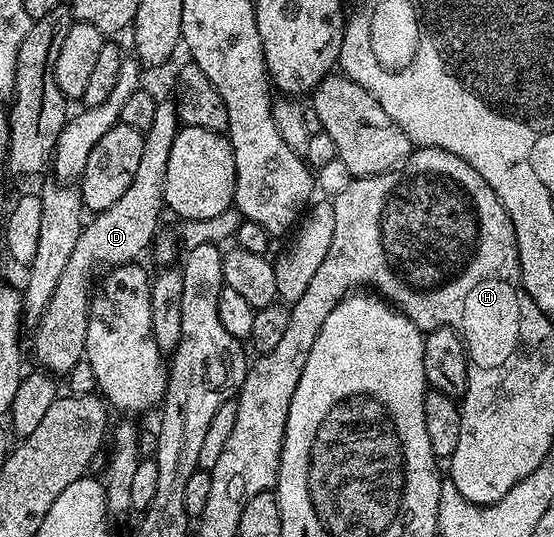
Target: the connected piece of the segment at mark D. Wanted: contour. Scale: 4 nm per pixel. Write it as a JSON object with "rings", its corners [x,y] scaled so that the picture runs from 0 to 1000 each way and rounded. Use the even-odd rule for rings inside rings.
{"rings":[[[287,190],[282,225],[274,225],[260,248],[260,285],[253,285],[253,309],[245,313],[245,330],[238,330],[238,345],[231,345],[217,374],[175,395],[164,406],[170,410],[150,421],[144,449],[137,449],[137,464],[130,464],[130,479],[123,479],[123,493],[116,508],[108,508],[108,523],[101,523],[101,538],[83,577],[65,598],[61,661],[69,667],[70,685],[99,700],[119,702],[139,676],[150,674],[166,562],[162,540],[170,534],[170,520],[182,521],[200,501],[244,488],[251,480],[247,475],[280,451],[287,436],[285,406],[300,385],[296,337],[303,330],[303,296],[323,242],[319,197],[312,190]]]}

